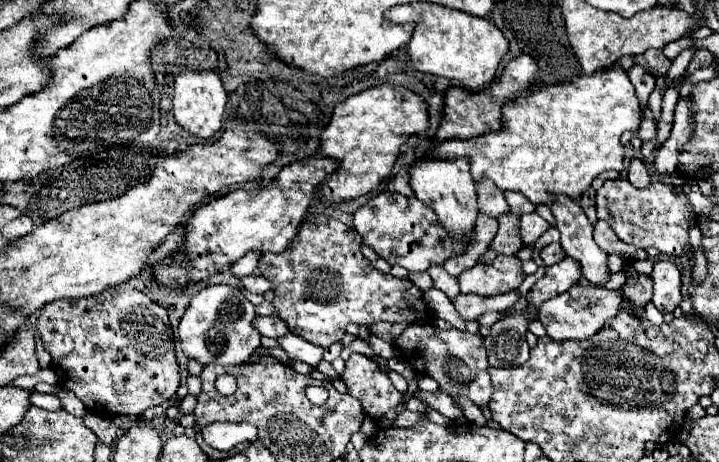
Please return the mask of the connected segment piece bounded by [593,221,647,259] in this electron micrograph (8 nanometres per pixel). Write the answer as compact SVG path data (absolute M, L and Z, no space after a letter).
M597 221L593 225L593 239L607 255L611 255L611 253L627 253L627 255L633 255L635 259L647 259L647 253L643 249L635 249L635 247L629 247L627 243L619 241L617 235L613 233L613 229L605 221Z

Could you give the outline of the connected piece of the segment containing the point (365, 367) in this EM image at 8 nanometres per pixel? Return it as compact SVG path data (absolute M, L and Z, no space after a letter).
M353 353L345 361L341 381L347 385L349 395L361 401L365 413L379 421L385 411L395 409L405 393L399 393L387 373L383 373L373 359Z

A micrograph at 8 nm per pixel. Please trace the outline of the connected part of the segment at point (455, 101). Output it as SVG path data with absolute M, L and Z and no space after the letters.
M519 55L505 65L499 79L489 83L481 91L469 91L465 87L449 87L445 91L443 119L441 119L441 125L439 125L437 133L433 135L433 139L435 141L447 141L453 137L469 139L469 137L485 135L489 131L497 131L497 127L501 129L501 105L503 105L503 101L513 99L521 91L529 89L535 73L537 73L537 63L529 55Z

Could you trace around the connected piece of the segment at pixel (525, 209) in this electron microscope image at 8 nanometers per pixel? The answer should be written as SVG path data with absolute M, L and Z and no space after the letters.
M505 193L505 199L509 203L509 209L515 213L515 215L525 215L525 213L533 213L535 211L535 205L529 203L529 199L525 199L525 195L517 195L517 193Z

